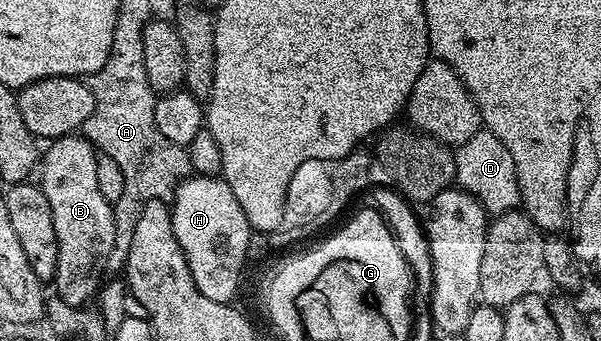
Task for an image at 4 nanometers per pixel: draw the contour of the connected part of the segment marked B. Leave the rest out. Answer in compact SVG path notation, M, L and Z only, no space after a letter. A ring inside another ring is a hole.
M70 135L68 137L55 137L48 142L49 145L44 146L43 156L39 161L39 177L41 173L41 178L39 178L39 184L43 195L47 195L47 207L51 207L51 223L55 223L55 235L57 236L57 246L59 247L59 259L57 260L57 266L55 267L55 275L52 279L52 284L57 285L56 296L63 303L68 305L80 305L82 307L88 306L89 301L98 296L99 290L103 284L103 278L106 276L107 270L105 264L107 259L111 255L111 247L115 247L115 215L113 214L113 202L103 199L103 194L99 192L99 179L95 176L95 167L97 166L97 158L99 156L98 150L87 140L84 135Z

